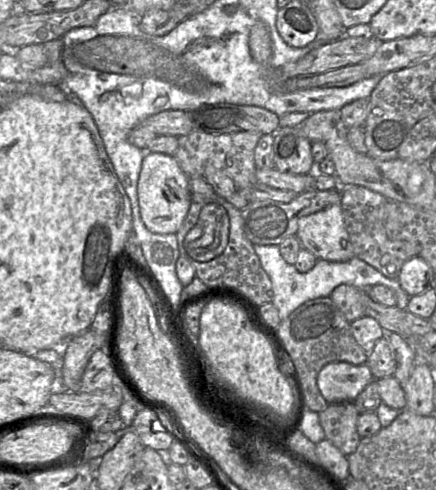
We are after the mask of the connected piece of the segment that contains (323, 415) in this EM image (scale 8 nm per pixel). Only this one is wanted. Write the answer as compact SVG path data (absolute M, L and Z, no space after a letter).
M353 402L329 404L318 415L325 439L345 456L352 454L361 439L357 432L357 420L360 413L355 404Z

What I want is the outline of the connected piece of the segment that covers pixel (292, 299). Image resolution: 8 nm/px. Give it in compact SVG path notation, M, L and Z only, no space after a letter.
M253 245L253 248L260 260L262 268L271 280L273 289L271 303L277 308L281 321L286 319L303 303L320 297L329 297L332 291L341 284L348 284L357 288L384 285L395 293L397 299L396 307L401 310L407 309L410 296L401 288L398 279L385 277L377 269L355 256L346 262L330 262L318 259L311 270L301 273L297 271L294 265L288 264L283 259L279 245Z

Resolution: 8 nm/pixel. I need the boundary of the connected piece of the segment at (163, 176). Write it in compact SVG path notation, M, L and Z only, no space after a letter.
M146 152L139 173L137 196L141 219L150 232L176 234L191 204L189 178L173 155Z

